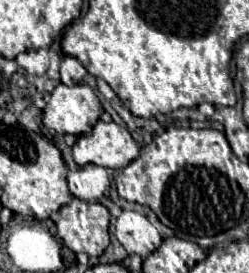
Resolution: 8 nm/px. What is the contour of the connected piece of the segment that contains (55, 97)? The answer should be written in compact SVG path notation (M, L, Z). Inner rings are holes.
M57 84L43 110L43 124L59 134L83 136L93 130L103 108L95 90L87 84Z

